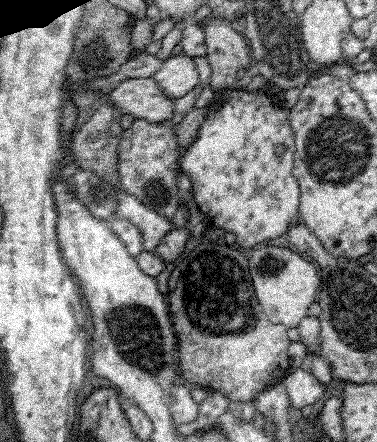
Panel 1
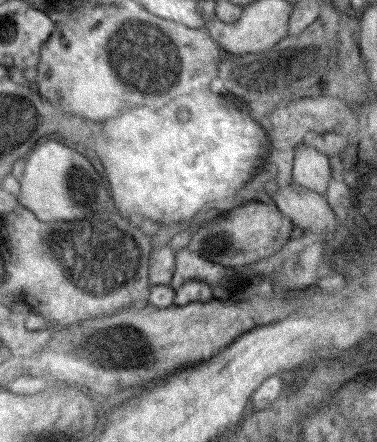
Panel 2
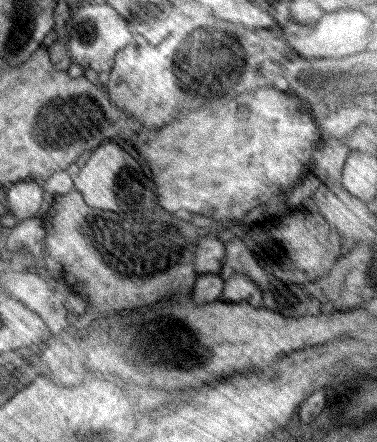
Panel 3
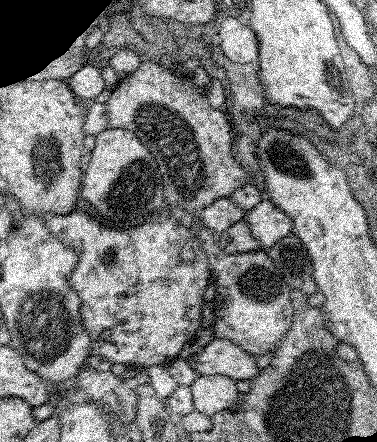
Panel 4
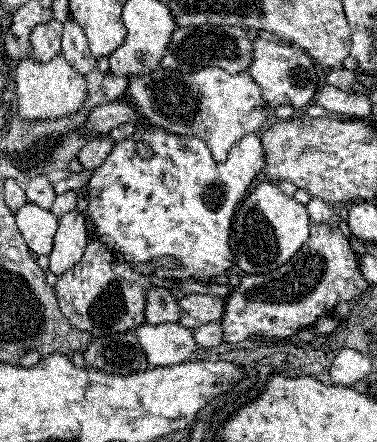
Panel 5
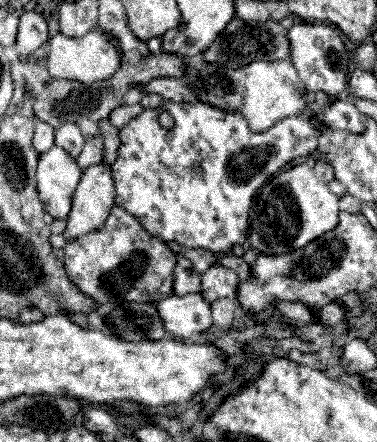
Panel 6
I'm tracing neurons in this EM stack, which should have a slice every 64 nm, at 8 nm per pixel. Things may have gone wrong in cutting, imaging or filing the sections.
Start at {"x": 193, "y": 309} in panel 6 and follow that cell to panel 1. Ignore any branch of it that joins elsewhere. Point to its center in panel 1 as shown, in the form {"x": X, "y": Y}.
{"x": 127, "y": 232}

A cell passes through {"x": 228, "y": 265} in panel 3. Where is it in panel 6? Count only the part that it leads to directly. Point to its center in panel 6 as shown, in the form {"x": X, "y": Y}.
{"x": 185, "y": 281}

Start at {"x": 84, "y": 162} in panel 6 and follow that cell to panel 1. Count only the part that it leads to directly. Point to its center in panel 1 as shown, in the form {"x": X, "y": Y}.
{"x": 182, "y": 105}

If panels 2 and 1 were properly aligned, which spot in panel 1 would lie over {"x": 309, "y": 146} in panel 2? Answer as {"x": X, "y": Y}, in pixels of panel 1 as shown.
{"x": 203, "y": 61}

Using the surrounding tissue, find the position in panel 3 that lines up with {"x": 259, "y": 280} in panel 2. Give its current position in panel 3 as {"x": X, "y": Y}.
{"x": 308, "y": 302}

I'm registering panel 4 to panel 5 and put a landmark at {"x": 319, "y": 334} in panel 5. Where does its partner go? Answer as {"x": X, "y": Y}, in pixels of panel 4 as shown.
{"x": 208, "y": 84}

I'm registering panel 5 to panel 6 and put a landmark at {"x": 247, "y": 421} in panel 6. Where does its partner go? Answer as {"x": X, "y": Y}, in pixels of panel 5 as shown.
{"x": 245, "y": 426}

